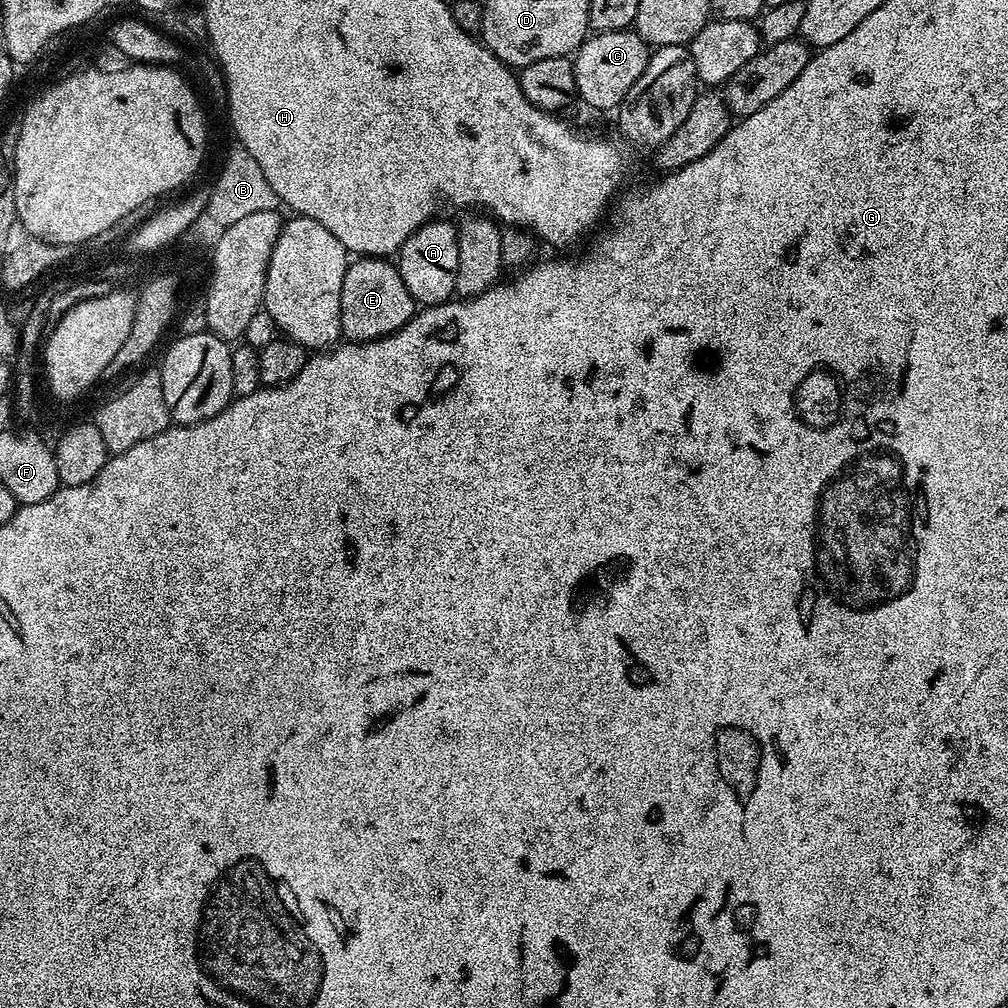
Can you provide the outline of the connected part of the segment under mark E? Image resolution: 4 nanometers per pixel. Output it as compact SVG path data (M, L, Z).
M366 256L349 263L340 291L340 331L345 341L363 342L394 334L417 311L416 300L406 290L399 267L391 259Z

